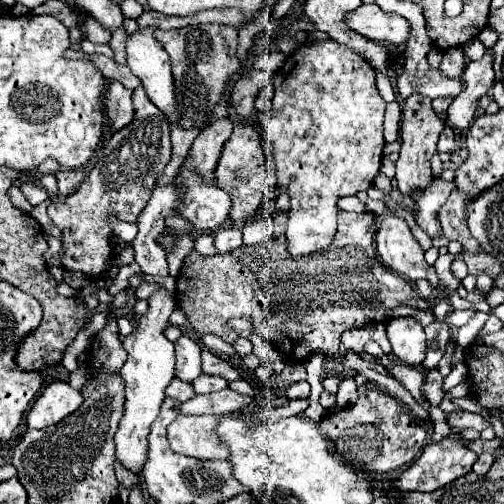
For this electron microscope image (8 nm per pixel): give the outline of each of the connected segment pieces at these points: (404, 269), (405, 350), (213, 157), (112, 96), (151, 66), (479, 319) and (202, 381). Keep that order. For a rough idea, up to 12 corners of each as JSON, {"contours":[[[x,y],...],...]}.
{"contours":[[[385,215],[375,247],[385,267],[439,285],[409,225]],[[415,317],[387,323],[393,353],[407,365],[425,359],[425,331]],[[227,117],[207,125],[191,145],[187,165],[213,181],[223,143]],[[109,81],[105,113],[111,131],[131,123],[131,93]],[[155,27],[127,39],[127,65],[171,123],[177,109],[171,63]],[[478,312],[457,329],[456,343],[468,347],[489,314]],[[201,375],[193,381],[195,393],[221,391],[229,383],[215,375]]]}

